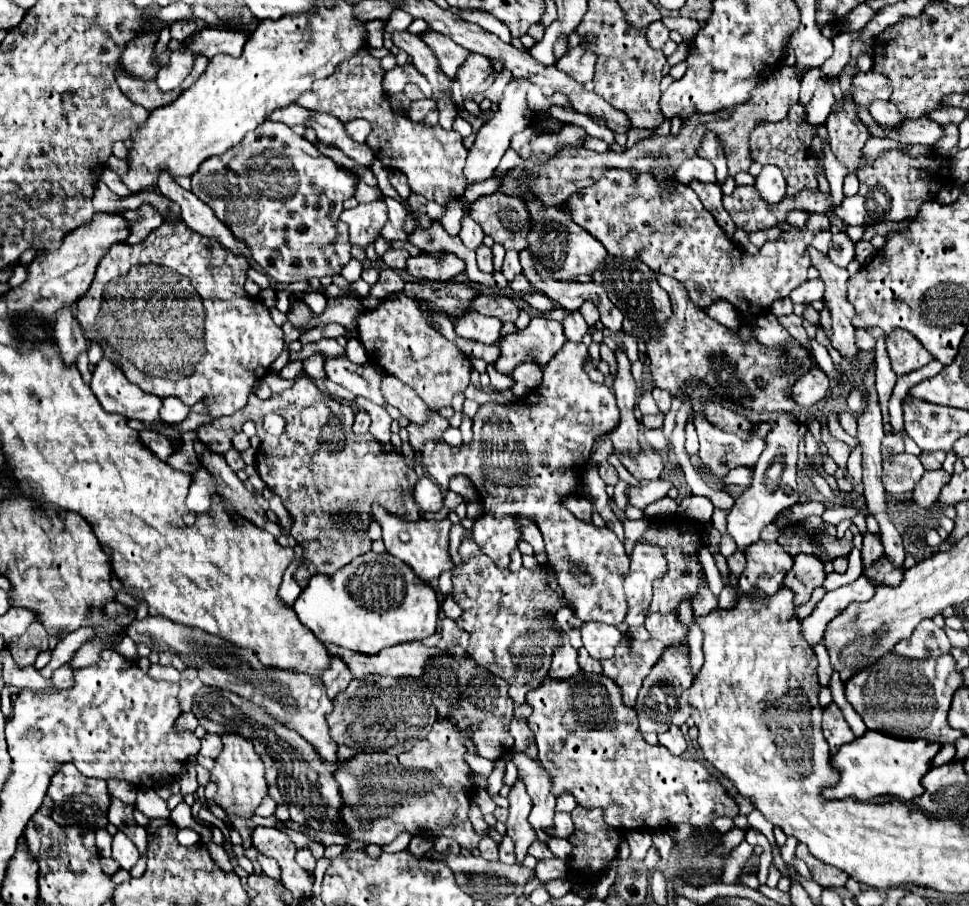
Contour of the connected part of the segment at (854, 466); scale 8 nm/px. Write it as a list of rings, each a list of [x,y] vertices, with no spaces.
[[[856,447],[856,449],[850,453],[848,473],[852,475],[852,481],[854,481],[854,483],[862,483],[862,451],[860,451],[860,447]]]

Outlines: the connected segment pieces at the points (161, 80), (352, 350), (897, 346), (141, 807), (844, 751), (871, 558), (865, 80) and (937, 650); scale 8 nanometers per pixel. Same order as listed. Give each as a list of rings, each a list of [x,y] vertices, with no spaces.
[[[182,51],[170,53],[170,63],[164,65],[156,77],[160,91],[176,89],[192,71],[192,63],[194,63],[194,57],[190,57],[190,53],[182,53]]]
[[[350,339],[350,341],[348,341],[348,345],[346,345],[346,355],[348,355],[354,363],[358,363],[358,365],[364,365],[364,363],[368,361],[366,349],[364,349],[362,343],[356,341],[356,339]]]
[[[894,329],[888,335],[886,345],[896,375],[906,375],[910,371],[916,371],[934,359],[932,353],[912,333],[904,329]]]
[[[139,789],[135,807],[150,819],[169,819],[167,802],[154,789]]]
[[[868,731],[864,737],[854,739],[844,745],[836,755],[832,755],[832,767],[840,773],[840,783],[824,789],[826,799],[858,799],[870,801],[872,797],[890,795],[902,801],[912,801],[924,793],[922,777],[930,771],[932,759],[940,751],[940,743],[916,739],[896,739],[878,731]]]
[[[864,533],[862,563],[864,563],[864,565],[872,565],[872,563],[878,561],[880,557],[884,557],[884,549],[882,549],[882,541],[880,541],[878,533]]]
[[[868,71],[868,73],[858,73],[852,79],[854,85],[854,99],[862,105],[868,107],[874,99],[888,99],[890,97],[890,81],[882,77],[880,73]]]
[[[922,619],[912,637],[906,641],[900,641],[894,651],[902,657],[910,659],[928,659],[928,657],[940,657],[944,653],[950,653],[952,645],[946,637],[946,633],[934,625],[932,619]]]

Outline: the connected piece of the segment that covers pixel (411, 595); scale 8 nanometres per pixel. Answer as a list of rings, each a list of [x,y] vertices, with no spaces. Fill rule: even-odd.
[[[366,553],[344,565],[334,575],[314,575],[292,605],[300,623],[320,641],[376,655],[386,647],[422,641],[436,633],[438,599],[434,589],[390,553]]]

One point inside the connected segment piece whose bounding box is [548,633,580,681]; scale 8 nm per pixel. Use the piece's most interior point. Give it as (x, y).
(564, 665)

